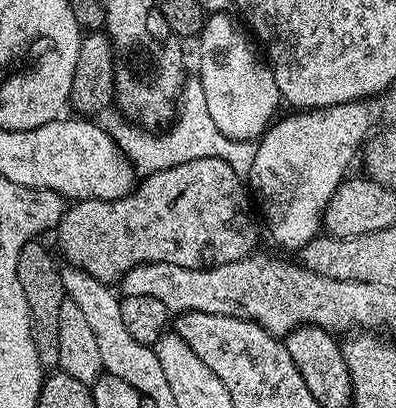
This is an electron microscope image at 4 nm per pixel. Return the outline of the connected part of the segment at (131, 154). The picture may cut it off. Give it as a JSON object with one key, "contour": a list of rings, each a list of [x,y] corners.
{"contour":[[[197,78],[187,79],[183,84],[176,104],[176,115],[165,130],[147,130],[118,114],[114,114],[110,121],[105,121],[104,127],[121,155],[129,160],[138,174],[168,170],[168,166],[192,162],[196,158],[220,158],[228,162],[228,166],[232,166],[238,176],[246,178],[252,170],[252,158],[256,158],[255,141],[233,140],[216,130],[216,122],[212,122],[208,114],[208,102],[204,102],[204,86]]]}

